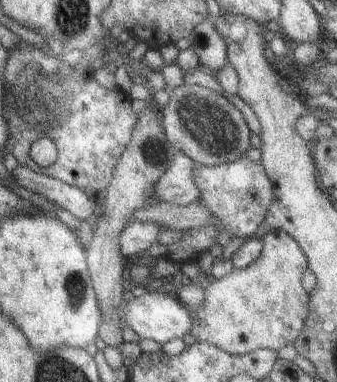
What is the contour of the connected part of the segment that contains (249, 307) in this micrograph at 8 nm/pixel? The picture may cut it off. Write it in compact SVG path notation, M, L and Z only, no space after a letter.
M272 229L262 237L262 249L258 257L242 269L230 269L218 273L212 283L204 287L200 305L188 309L182 301L178 307L186 309L190 317L190 329L186 331L198 343L210 343L218 349L240 355L254 349L278 351L292 345L302 329L308 313L308 295L300 287L300 277L308 269L308 263L292 237L280 229Z

